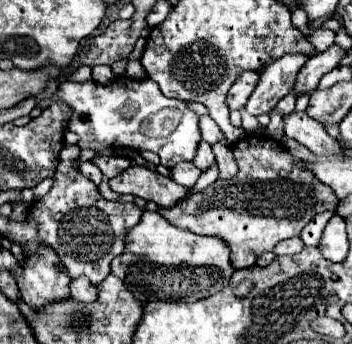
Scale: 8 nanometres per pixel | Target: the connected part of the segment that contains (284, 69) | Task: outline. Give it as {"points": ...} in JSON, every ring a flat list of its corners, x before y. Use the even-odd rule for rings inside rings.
{"points":[[287,53,281,59,275,59,273,63,269,63,261,71,259,83,253,95,249,97,245,109,251,115,269,113,279,103,279,99,283,99,293,89,297,73,307,59,309,55,303,55,303,53]]}

